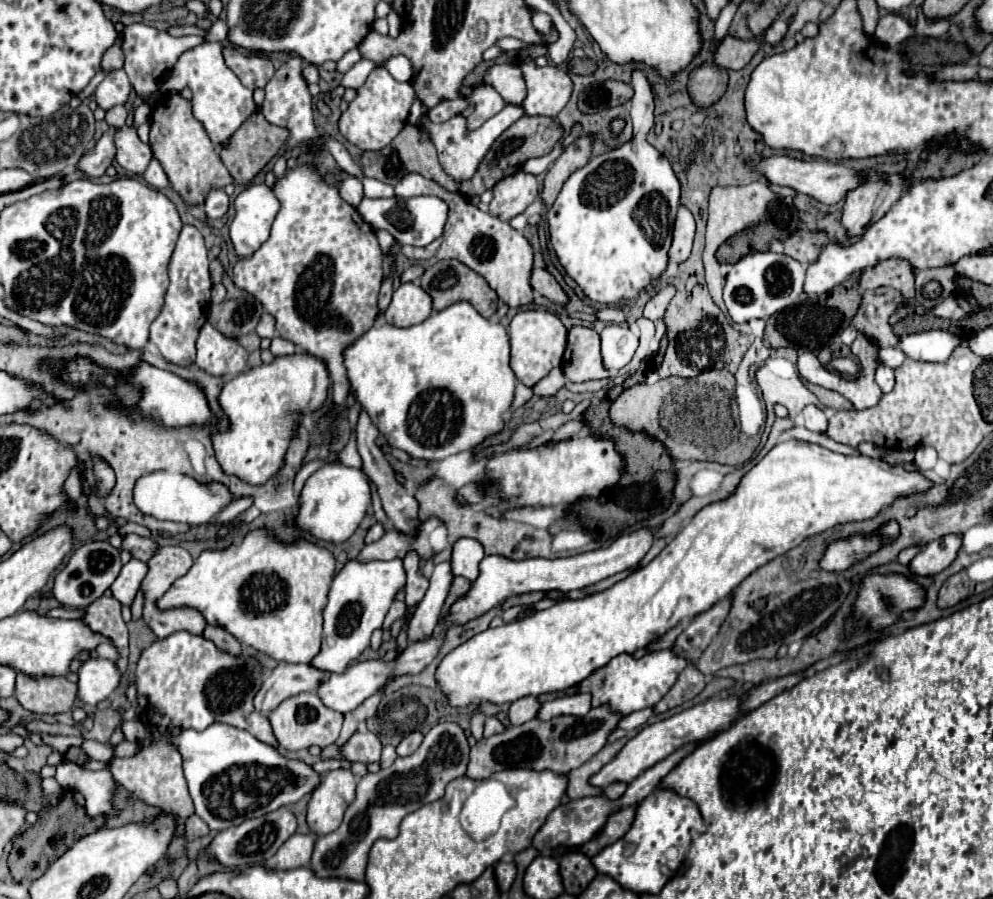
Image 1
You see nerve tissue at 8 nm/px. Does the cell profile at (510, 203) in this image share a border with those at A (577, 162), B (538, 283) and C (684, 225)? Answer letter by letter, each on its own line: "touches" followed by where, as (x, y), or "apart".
A: touches (540, 187)
B: apart
C: apart

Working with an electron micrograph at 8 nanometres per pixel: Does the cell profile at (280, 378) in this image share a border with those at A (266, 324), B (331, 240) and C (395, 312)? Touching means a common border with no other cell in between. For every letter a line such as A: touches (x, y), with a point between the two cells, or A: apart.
A: apart
B: touches (325, 365)
C: apart

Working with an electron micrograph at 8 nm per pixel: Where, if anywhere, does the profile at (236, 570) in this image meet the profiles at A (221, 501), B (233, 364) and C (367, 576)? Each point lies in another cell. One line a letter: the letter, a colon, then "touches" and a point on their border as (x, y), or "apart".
A: apart
B: apart
C: touches (322, 618)

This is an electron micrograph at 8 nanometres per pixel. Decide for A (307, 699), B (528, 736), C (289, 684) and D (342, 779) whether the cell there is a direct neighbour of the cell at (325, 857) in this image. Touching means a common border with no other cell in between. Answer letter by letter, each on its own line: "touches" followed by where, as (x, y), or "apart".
A: apart
B: touches (467, 761)
C: apart
D: touches (344, 812)

